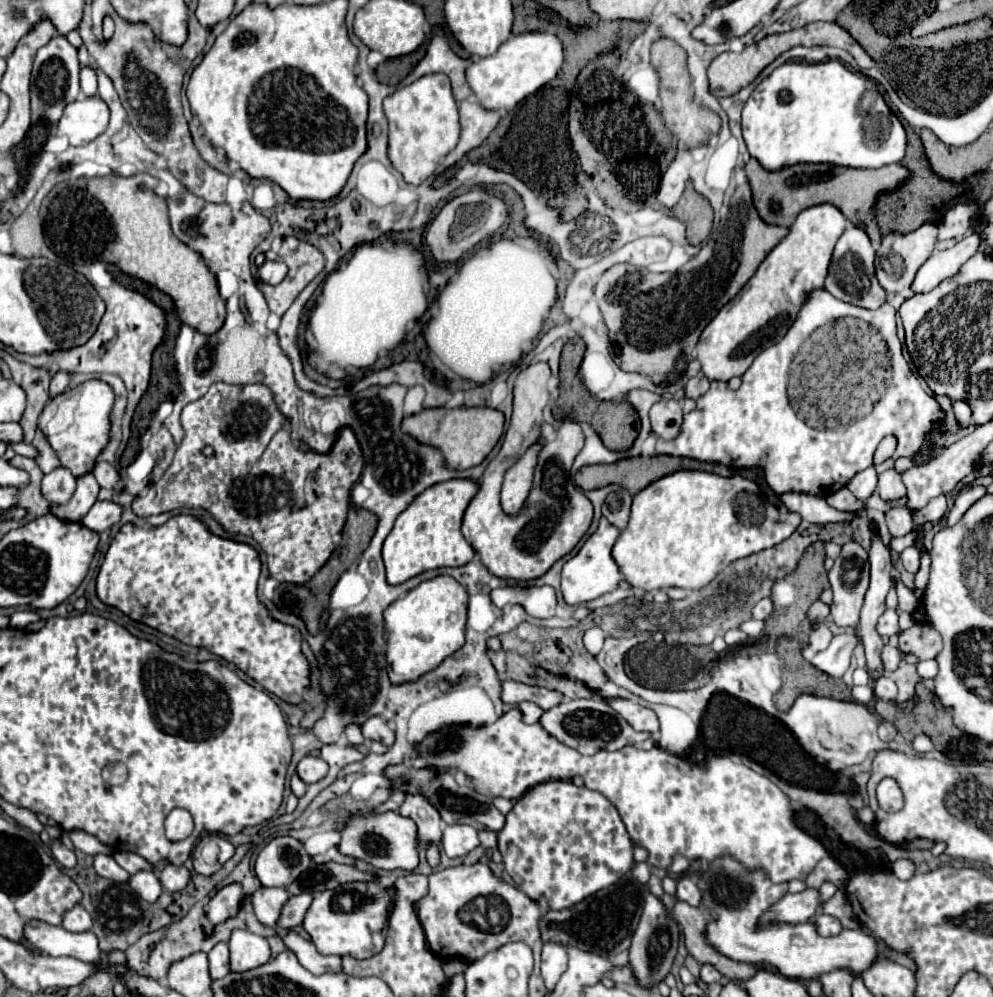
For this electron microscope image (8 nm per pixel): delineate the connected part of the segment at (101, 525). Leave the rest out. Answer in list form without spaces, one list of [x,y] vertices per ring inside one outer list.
[[[96,501],[92,509],[86,513],[86,517],[82,519],[82,525],[86,525],[88,529],[94,529],[96,533],[102,533],[110,529],[114,523],[118,523],[120,515],[122,515],[120,505],[112,501]]]

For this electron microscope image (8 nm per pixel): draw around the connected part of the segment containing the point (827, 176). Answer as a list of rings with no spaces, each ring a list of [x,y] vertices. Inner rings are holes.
[[[756,159],[746,163],[746,177],[752,189],[752,199],[758,215],[768,225],[790,227],[796,215],[802,209],[830,203],[836,205],[848,221],[856,227],[870,227],[874,225],[872,205],[880,191],[890,191],[898,187],[906,177],[908,169],[902,165],[886,165],[882,169],[850,169],[850,167],[836,167],[836,165],[792,165],[782,171],[766,171],[760,167]],[[828,199],[828,201],[824,201]]]

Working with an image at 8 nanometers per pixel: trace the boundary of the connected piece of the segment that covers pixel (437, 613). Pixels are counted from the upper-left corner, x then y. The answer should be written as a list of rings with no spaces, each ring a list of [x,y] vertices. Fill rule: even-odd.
[[[440,575],[422,581],[408,591],[402,599],[394,601],[384,611],[386,625],[386,667],[390,681],[402,685],[402,681],[418,681],[430,669],[436,669],[446,657],[464,645],[466,631],[468,593],[450,575]]]

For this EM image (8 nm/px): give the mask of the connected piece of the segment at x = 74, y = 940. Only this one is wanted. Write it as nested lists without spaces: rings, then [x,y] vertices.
[[[30,921],[24,929],[24,939],[38,951],[52,957],[74,957],[80,961],[98,961],[98,939],[92,931],[70,933],[60,925],[48,925],[44,921]]]

